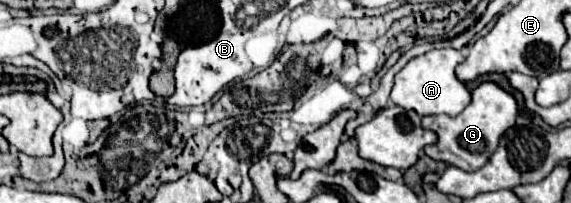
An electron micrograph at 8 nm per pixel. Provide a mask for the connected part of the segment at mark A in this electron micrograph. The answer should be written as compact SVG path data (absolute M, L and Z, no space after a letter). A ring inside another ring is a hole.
M432 49L420 57L414 57L396 77L394 77L394 89L392 89L392 103L416 111L420 117L444 113L448 117L454 117L462 113L470 103L470 91L458 77L454 75L454 69L458 63L462 63L464 57L456 49Z

